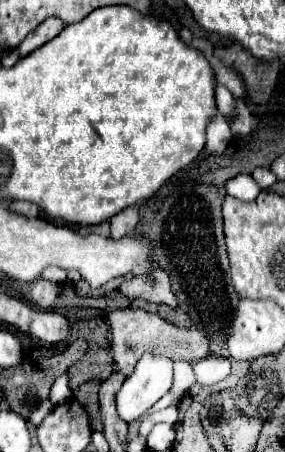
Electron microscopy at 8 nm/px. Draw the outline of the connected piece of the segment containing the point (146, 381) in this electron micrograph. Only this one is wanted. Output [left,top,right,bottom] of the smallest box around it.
[116,355,172,425]

